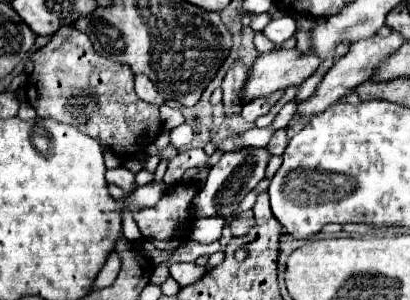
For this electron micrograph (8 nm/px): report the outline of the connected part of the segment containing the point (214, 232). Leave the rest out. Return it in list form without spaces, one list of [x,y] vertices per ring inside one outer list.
[[[215,215],[215,217],[201,217],[193,223],[191,239],[197,243],[213,243],[221,237],[221,231],[225,227],[225,219]]]

